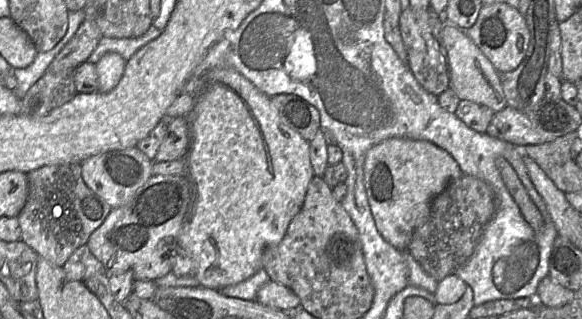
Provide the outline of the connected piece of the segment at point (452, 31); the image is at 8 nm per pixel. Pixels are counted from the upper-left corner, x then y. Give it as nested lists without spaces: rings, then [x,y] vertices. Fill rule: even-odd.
[[[450,23],[444,24],[440,37],[441,45],[445,47],[448,57],[449,87],[456,92],[459,99],[484,105],[494,112],[505,108],[507,102],[500,83],[499,72],[470,37],[459,27]]]

